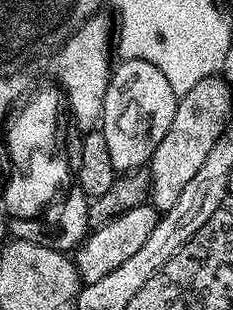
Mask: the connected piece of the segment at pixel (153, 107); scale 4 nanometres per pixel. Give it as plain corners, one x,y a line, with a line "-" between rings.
125,59
112,70
103,98
101,129
109,141
116,172
138,171
150,164
157,145
161,145
165,133
169,133
169,125
173,125
173,113
178,104
173,85
169,85
165,73
161,73
157,65
140,59

